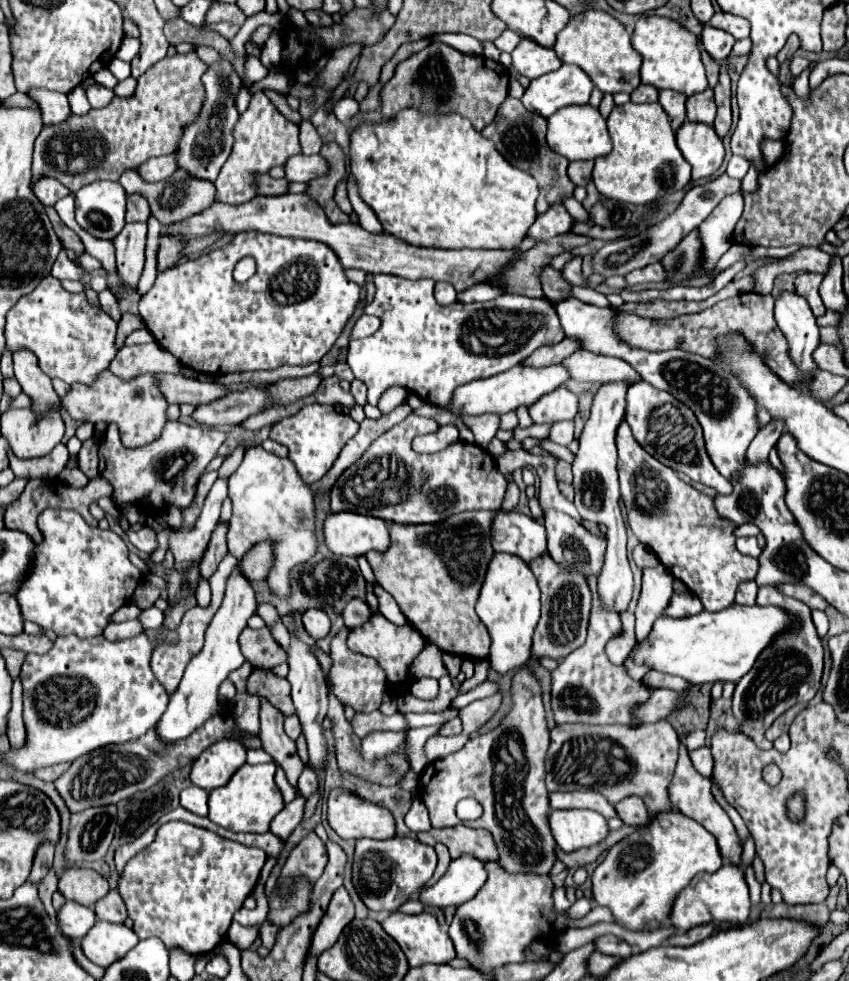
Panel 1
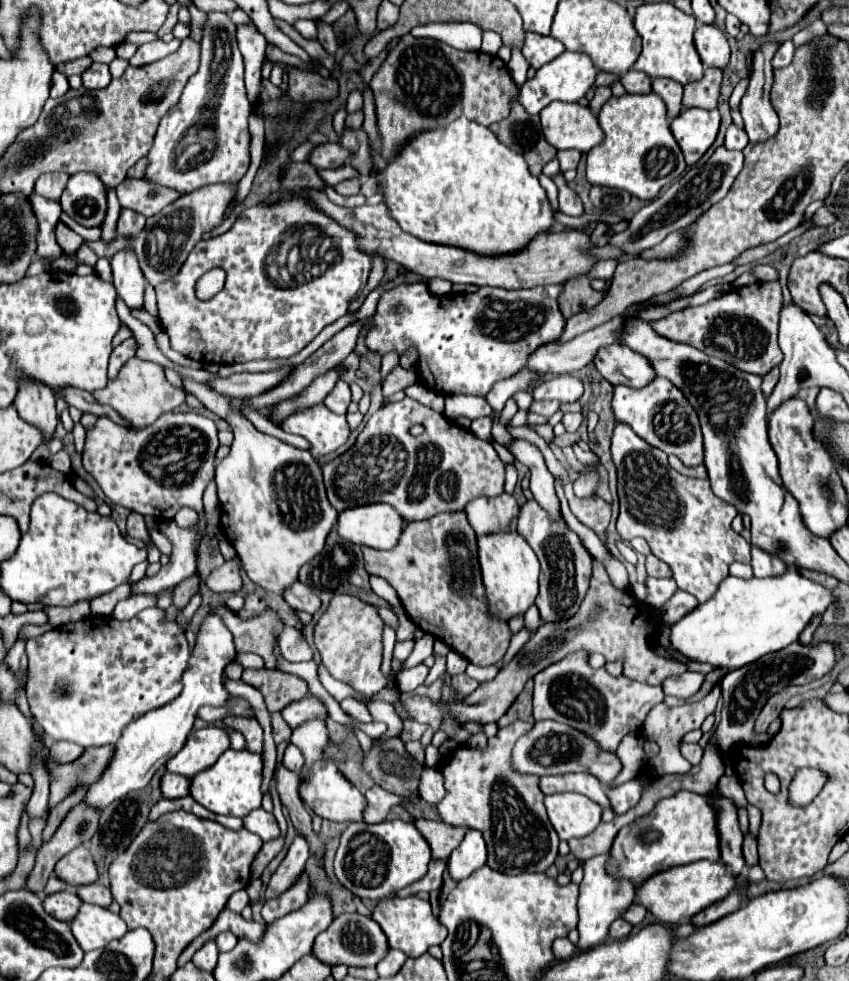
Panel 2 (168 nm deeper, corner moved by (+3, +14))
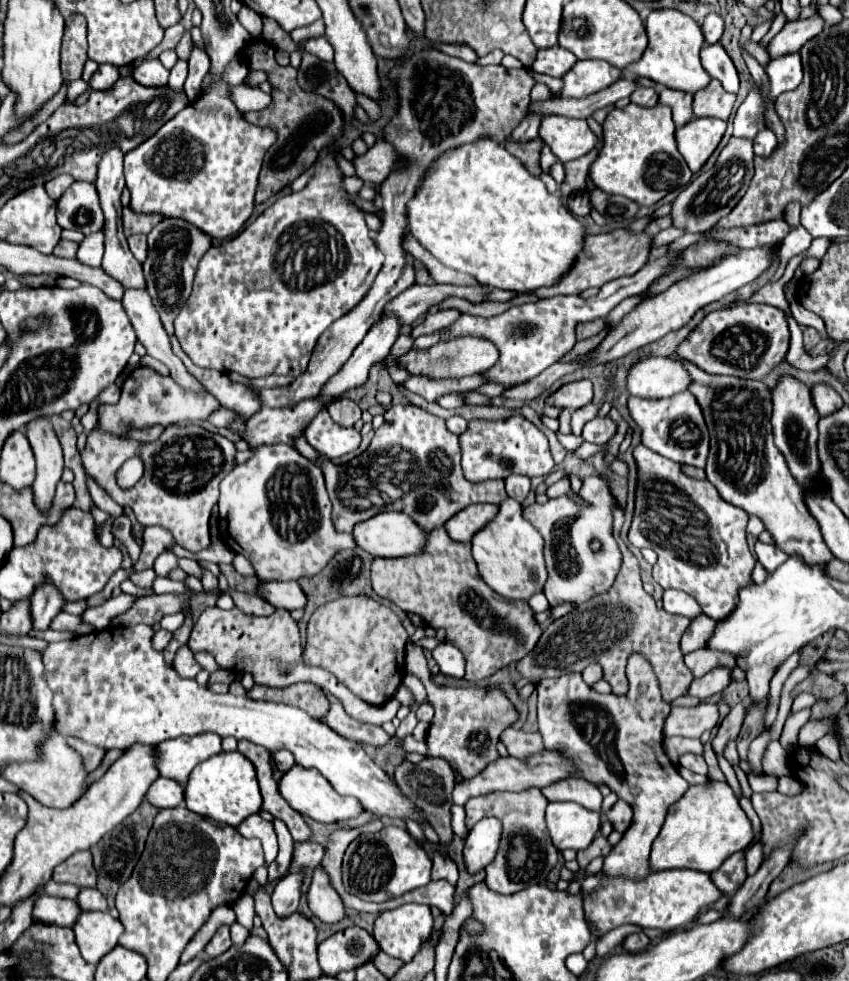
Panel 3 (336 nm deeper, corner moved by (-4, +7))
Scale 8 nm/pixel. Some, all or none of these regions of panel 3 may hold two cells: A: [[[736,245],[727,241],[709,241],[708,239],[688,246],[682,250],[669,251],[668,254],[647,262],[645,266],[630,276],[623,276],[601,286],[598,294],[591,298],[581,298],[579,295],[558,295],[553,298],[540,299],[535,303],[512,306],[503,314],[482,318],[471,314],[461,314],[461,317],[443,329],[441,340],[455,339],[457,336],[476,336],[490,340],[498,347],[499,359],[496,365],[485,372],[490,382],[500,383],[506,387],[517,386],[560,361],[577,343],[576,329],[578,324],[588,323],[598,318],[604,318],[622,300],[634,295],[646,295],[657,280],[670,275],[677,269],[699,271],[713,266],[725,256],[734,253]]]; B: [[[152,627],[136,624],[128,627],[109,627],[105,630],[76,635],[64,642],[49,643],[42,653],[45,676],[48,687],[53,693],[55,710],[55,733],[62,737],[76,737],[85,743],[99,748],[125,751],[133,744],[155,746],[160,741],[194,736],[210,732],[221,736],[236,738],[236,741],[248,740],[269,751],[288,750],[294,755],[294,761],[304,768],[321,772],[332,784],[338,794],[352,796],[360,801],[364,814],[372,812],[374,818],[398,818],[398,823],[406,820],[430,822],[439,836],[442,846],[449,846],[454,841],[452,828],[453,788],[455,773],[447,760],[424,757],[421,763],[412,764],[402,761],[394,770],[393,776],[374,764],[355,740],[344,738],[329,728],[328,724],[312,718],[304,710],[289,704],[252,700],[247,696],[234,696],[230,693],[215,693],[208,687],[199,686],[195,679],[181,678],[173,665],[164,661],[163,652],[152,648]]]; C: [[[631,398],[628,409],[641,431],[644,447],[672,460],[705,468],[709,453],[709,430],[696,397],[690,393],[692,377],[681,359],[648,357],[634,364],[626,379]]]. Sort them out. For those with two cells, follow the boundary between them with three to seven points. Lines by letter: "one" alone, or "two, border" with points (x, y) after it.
A: one
B: two, border (393, 775), (396, 784), (422, 810), (429, 821)
C: two, border (688, 391), (684, 390), (662, 398), (631, 397)

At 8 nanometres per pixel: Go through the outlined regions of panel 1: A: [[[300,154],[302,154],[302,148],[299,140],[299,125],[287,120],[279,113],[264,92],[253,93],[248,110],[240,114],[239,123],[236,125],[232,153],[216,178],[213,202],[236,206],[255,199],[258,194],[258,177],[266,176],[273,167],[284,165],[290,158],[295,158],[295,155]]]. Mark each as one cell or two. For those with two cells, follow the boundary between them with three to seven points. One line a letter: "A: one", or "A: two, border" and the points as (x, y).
A: one

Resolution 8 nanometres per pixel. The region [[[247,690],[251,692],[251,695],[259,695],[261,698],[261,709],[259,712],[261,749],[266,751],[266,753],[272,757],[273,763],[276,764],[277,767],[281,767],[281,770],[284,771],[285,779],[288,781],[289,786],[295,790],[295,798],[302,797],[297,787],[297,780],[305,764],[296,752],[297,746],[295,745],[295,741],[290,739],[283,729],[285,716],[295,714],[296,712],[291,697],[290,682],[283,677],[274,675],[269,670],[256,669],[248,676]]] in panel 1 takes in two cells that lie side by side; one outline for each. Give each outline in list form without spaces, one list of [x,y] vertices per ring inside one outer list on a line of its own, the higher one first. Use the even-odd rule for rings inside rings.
[[[253,670],[248,676],[247,690],[251,695],[259,695],[260,698],[268,700],[282,715],[289,716],[296,712],[290,682],[269,670]]]
[[[261,698],[259,721],[261,749],[266,751],[272,757],[273,763],[284,771],[289,786],[295,790],[295,798],[302,797],[297,787],[297,780],[305,764],[296,752],[295,741],[284,732],[285,715],[277,711],[268,700]]]

